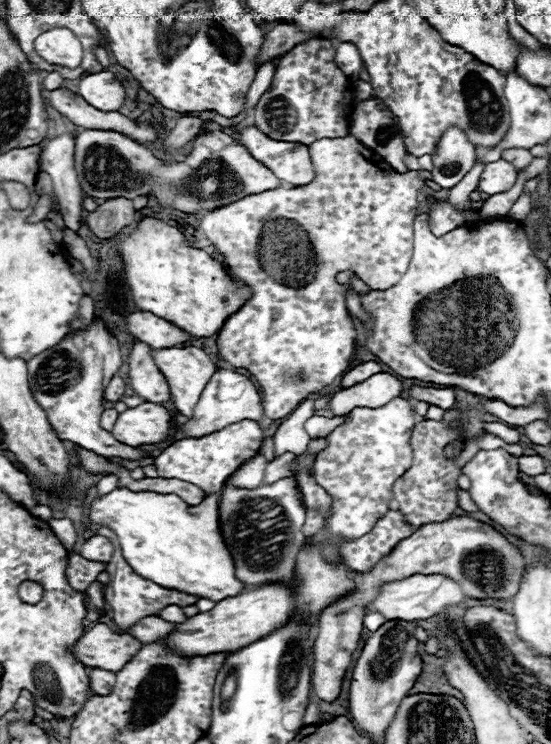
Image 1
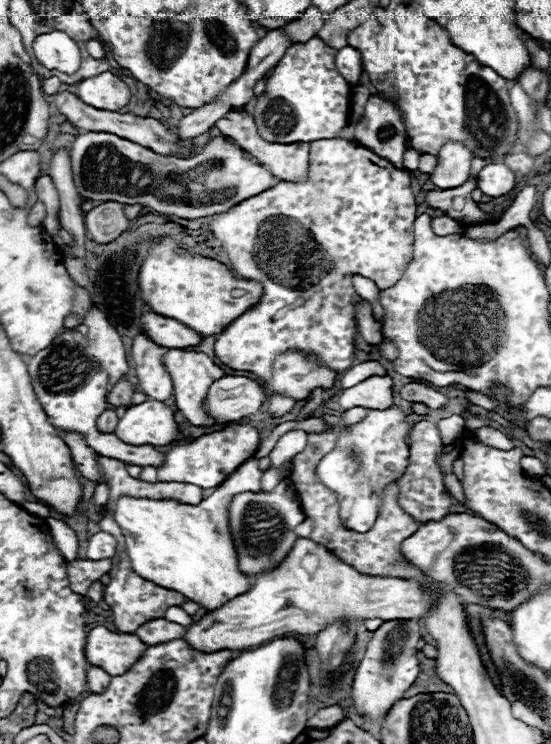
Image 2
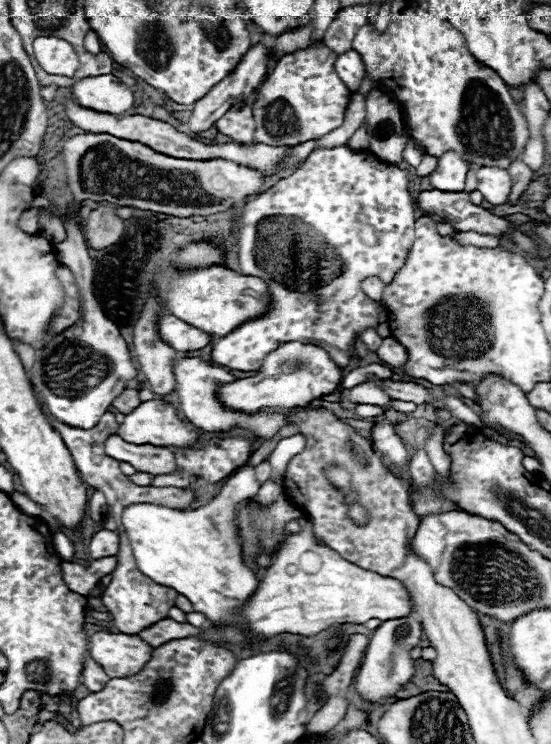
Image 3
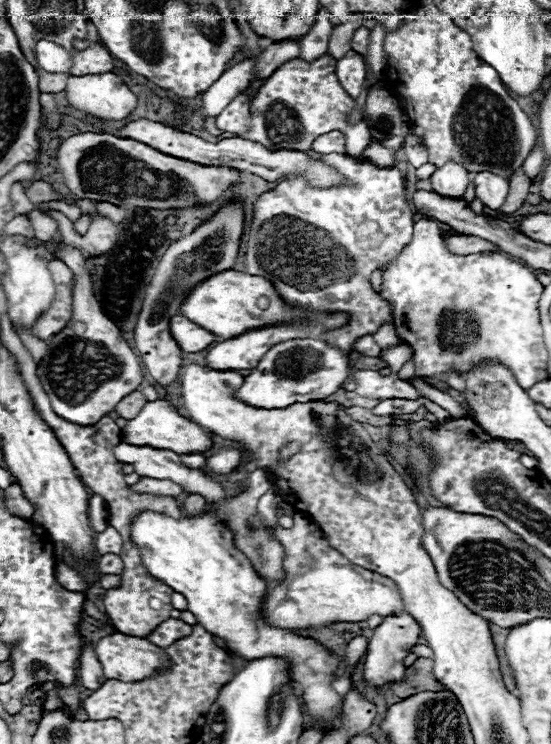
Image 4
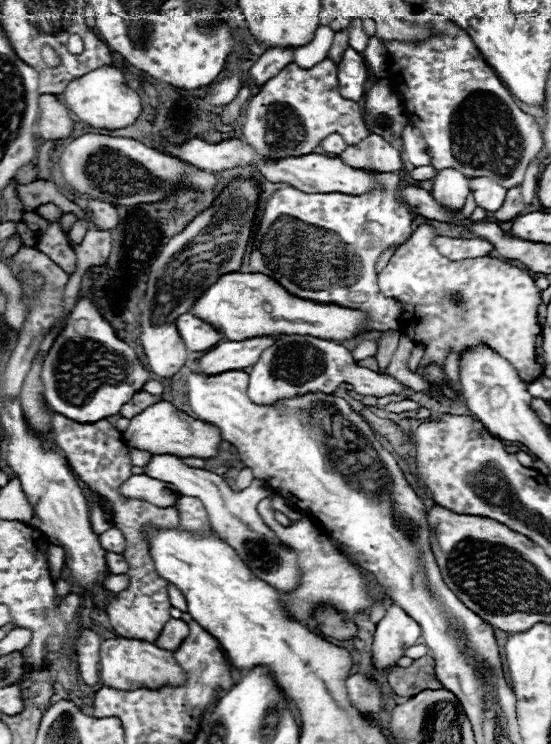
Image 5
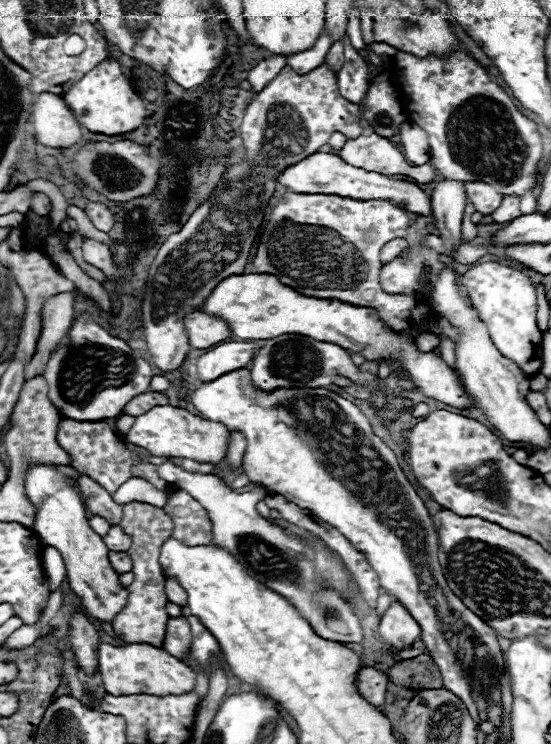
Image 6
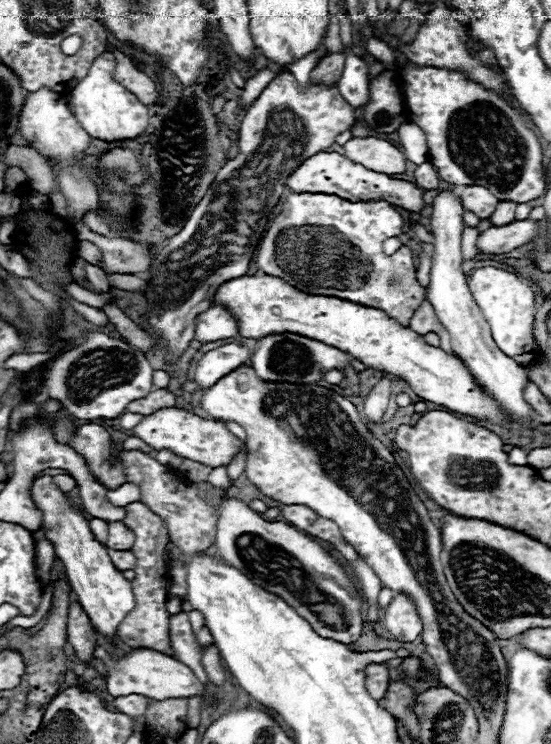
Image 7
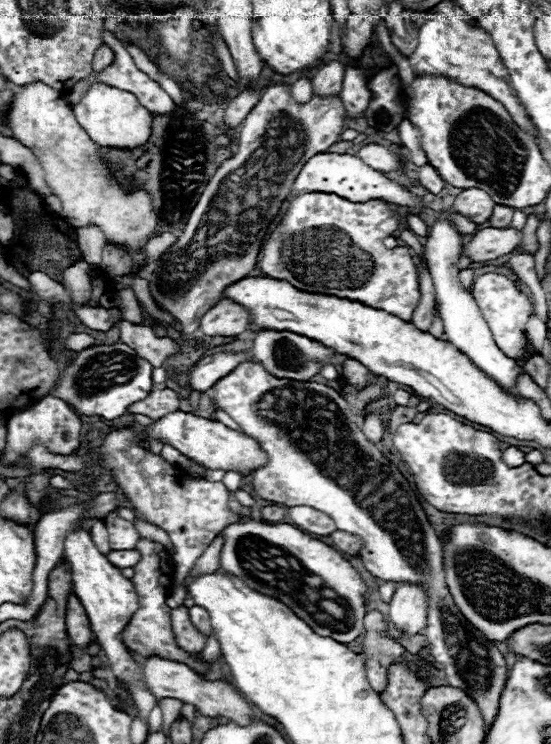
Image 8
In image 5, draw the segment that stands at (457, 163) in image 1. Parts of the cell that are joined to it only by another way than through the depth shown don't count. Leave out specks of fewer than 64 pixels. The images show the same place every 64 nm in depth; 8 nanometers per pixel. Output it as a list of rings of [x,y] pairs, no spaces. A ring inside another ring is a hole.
[[[456,168],[438,170],[438,174],[434,176],[432,196],[448,208],[462,208],[470,190],[468,182],[470,178],[462,176],[462,172],[458,172]]]

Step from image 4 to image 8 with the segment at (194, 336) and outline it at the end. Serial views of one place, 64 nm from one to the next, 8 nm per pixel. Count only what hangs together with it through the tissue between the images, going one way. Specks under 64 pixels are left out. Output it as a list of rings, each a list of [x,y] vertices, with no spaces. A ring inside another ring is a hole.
[[[220,300],[200,320],[200,332],[204,336],[238,336],[248,328],[248,314],[232,300]]]

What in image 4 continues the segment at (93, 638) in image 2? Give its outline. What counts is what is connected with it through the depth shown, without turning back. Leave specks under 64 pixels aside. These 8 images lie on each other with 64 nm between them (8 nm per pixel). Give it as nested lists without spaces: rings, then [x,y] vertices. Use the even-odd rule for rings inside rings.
[[[110,634],[100,638],[94,644],[94,652],[108,680],[142,680],[156,668],[168,664],[168,656],[162,648],[150,644],[146,638],[126,634]]]

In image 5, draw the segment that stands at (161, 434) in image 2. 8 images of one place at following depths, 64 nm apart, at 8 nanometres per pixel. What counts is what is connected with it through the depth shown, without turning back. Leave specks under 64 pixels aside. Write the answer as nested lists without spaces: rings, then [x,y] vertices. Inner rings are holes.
[[[162,400],[140,412],[130,420],[130,426],[122,432],[124,444],[134,446],[138,450],[148,450],[152,454],[174,454],[180,458],[186,456],[196,456],[196,458],[212,458],[218,454],[218,446],[222,442],[220,430],[200,422],[186,412],[174,408],[170,402]]]

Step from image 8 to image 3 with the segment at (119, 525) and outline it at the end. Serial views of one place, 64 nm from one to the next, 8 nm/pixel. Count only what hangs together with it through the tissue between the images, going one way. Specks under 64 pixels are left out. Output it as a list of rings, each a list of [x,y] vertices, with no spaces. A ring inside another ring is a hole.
[[[100,530],[90,540],[90,556],[94,560],[104,558],[104,556],[116,556],[118,544],[120,544],[118,534],[114,534],[110,530]]]

